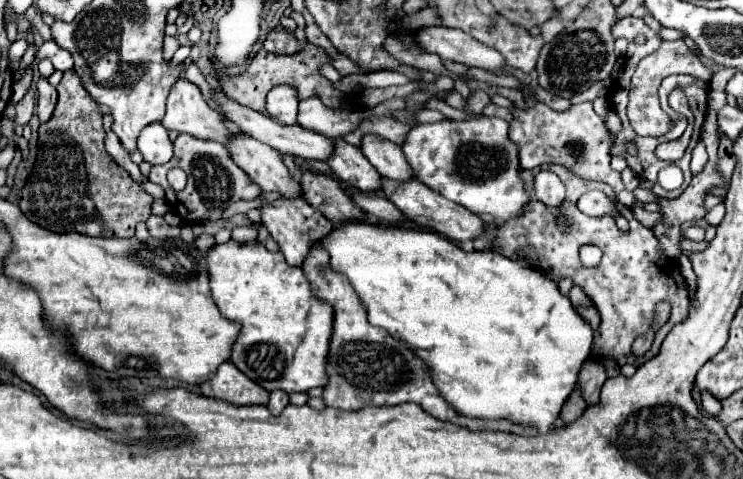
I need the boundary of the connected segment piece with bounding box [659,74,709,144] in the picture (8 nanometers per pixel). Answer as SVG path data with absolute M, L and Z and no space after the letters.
M669 76L667 80L663 80L663 84L661 84L661 94L659 94L659 98L661 98L661 108L671 116L671 120L675 120L675 118L679 118L675 112L669 112L669 102L667 102L667 96L669 96L669 92L671 90L675 90L675 88L679 88L679 90L683 90L685 92L685 96L687 96L687 100L689 100L689 108L691 108L691 112L693 112L693 116L695 116L695 132L693 132L693 144L697 142L697 138L699 138L699 132L701 132L701 126L703 126L703 120L705 120L705 112L707 112L707 98L709 98L709 86L707 86L707 82L703 82L703 80L695 80L695 78L691 78L691 76Z

